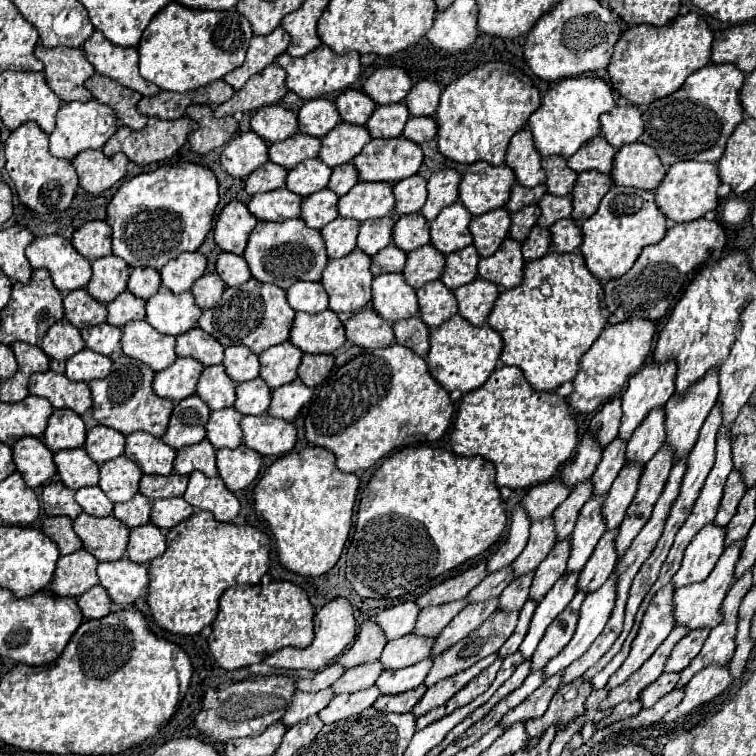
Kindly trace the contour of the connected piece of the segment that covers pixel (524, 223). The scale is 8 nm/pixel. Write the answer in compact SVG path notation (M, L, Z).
M528 205L528 207L522 207L520 211L512 213L512 227L510 227L510 237L512 239L518 239L518 241L524 241L530 233L530 229L536 225L538 217L540 217L540 207L538 205Z

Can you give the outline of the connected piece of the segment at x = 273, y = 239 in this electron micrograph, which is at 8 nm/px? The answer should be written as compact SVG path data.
M288 219L282 223L274 221L258 221L256 229L248 239L248 247L244 251L244 259L250 265L252 277L262 283L272 283L282 289L288 289L292 283L304 281L320 281L322 271L328 265L326 243L320 231L306 227L302 219Z

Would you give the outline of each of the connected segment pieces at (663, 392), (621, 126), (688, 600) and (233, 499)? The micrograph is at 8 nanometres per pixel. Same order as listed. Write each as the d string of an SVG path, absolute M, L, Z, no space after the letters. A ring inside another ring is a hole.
M648 363L628 381L628 389L622 395L622 421L618 439L628 441L634 429L652 409L664 407L674 393L674 375L674 363L664 363L660 367L656 363Z
M618 105L600 117L602 135L610 145L620 149L622 145L638 141L644 133L642 111L634 105Z
M744 541L734 543L730 547L724 549L722 557L718 559L716 567L712 569L712 573L708 575L706 581L702 583L694 583L688 587L680 587L674 595L674 605L672 605L672 615L674 615L674 625L676 627L688 627L688 631L696 631L696 629L712 629L716 627L722 619L720 619L720 603L726 597L730 585L734 583L732 575L734 575L734 565L740 557L740 549L742 549Z
M194 471L190 475L184 499L196 509L206 509L214 513L214 517L224 523L230 523L240 511L238 497L228 491L224 481L220 477L206 477L200 471Z

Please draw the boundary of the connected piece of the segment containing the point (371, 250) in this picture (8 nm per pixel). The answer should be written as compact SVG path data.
M380 217L380 219L374 219L374 221L364 221L360 225L358 247L368 255L376 255L380 249L384 249L392 243L394 223L396 221L392 217Z

